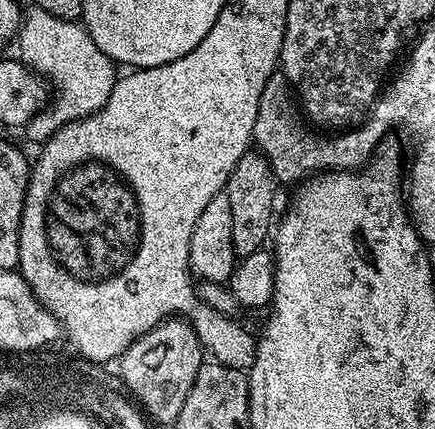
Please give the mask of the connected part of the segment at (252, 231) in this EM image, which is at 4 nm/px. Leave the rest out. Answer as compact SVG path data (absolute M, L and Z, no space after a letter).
M251 148L233 168L229 176L225 193L229 200L229 213L233 215L233 252L236 259L253 256L253 252L264 249L273 234L273 219L275 214L275 173L267 159L259 153L258 149Z

